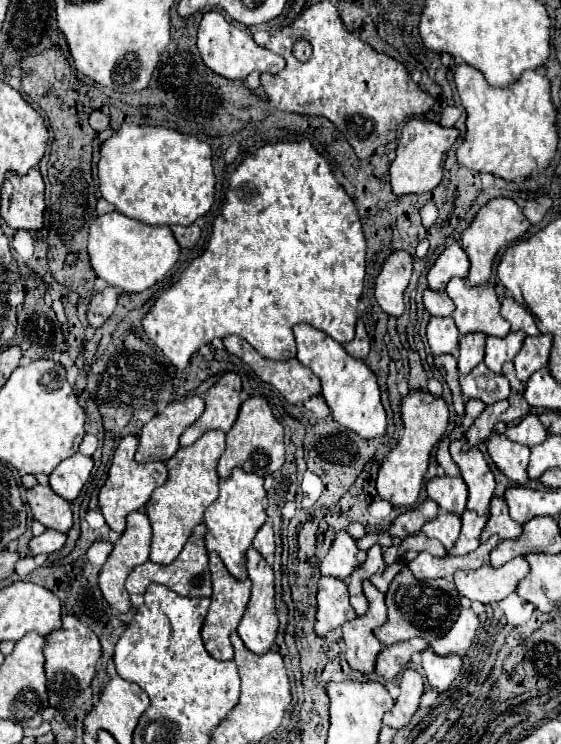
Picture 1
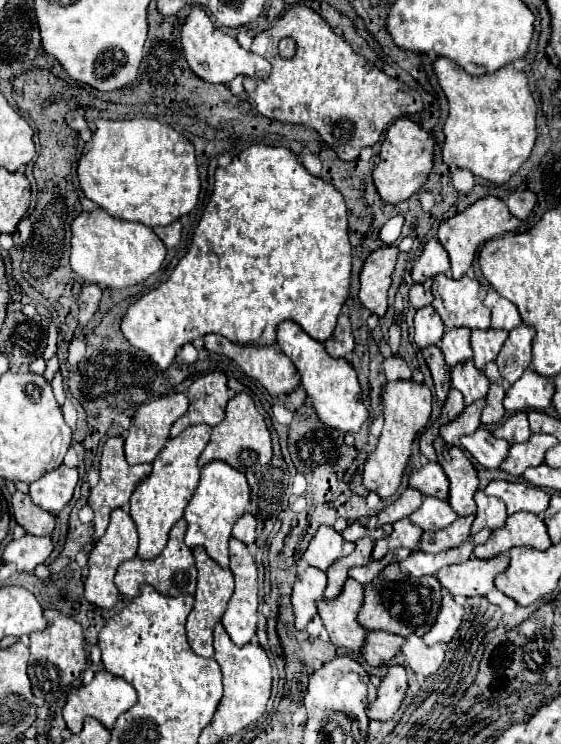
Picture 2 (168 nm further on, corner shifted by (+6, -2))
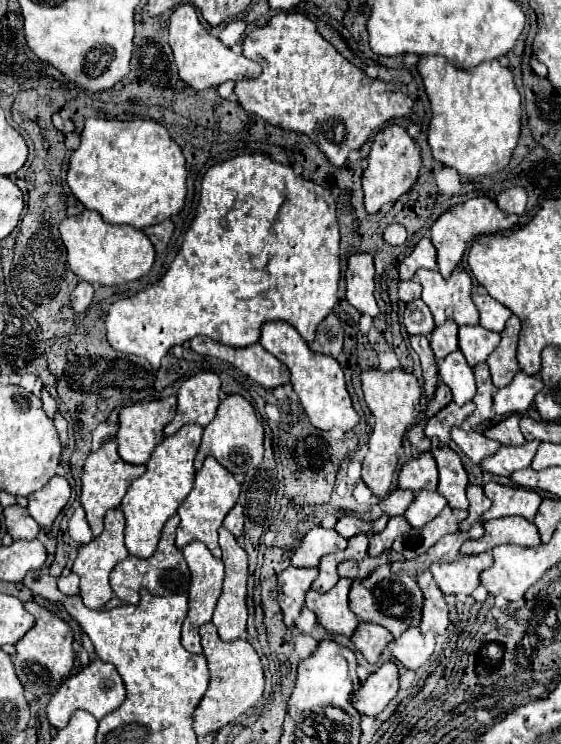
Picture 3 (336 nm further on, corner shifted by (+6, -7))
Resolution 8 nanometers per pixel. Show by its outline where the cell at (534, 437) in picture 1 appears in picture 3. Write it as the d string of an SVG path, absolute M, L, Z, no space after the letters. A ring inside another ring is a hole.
M508 416L502 422L494 424L492 428L488 428L484 434L492 440L498 440L500 444L508 444L508 446L520 446L524 440L520 428L518 428L518 416Z

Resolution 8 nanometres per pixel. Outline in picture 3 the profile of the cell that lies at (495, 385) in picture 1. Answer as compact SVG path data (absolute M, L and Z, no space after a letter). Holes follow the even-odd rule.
M456 350L442 362L438 362L438 376L452 390L452 400L456 400L456 404L466 404L474 398L474 374L472 368L466 364L462 352Z

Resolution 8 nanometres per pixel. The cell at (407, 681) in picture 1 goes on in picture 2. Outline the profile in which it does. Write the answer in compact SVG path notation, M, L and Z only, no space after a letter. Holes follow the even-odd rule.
M390 665L388 673L382 679L382 685L378 687L378 699L372 703L368 717L376 721L390 721L396 711L400 709L404 695L408 689L408 675L402 665Z

